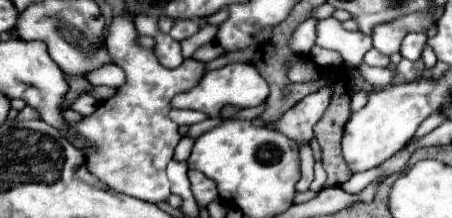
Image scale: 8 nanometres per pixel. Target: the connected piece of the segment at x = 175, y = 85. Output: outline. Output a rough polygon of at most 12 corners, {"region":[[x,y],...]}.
{"region":[[115,16],[107,48],[127,82],[71,124],[113,190],[165,202],[181,140],[171,98],[205,64],[159,64]]}

